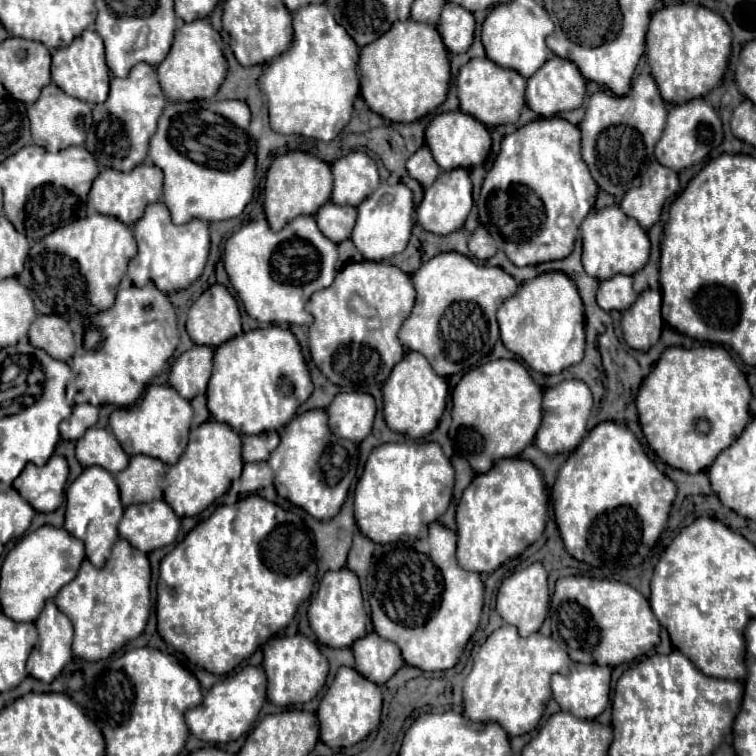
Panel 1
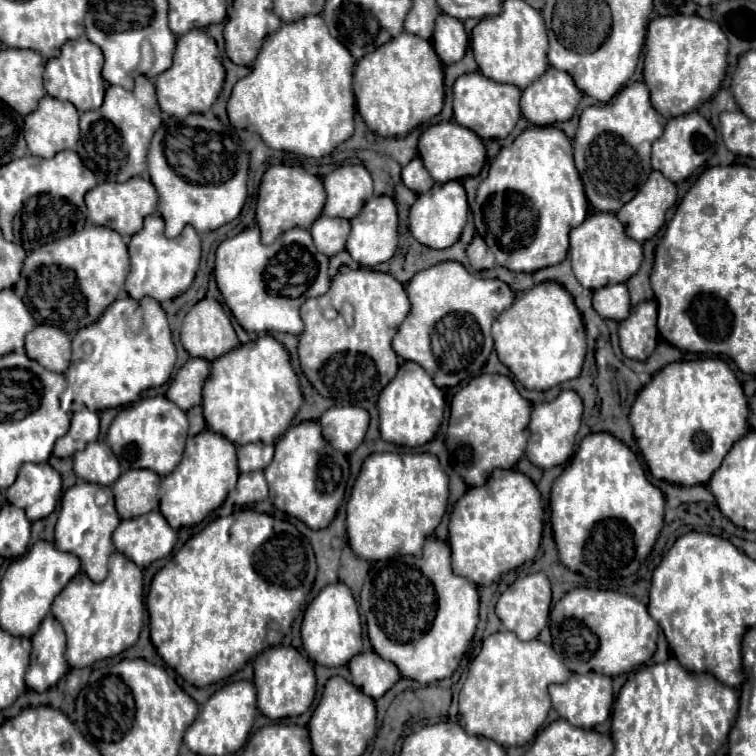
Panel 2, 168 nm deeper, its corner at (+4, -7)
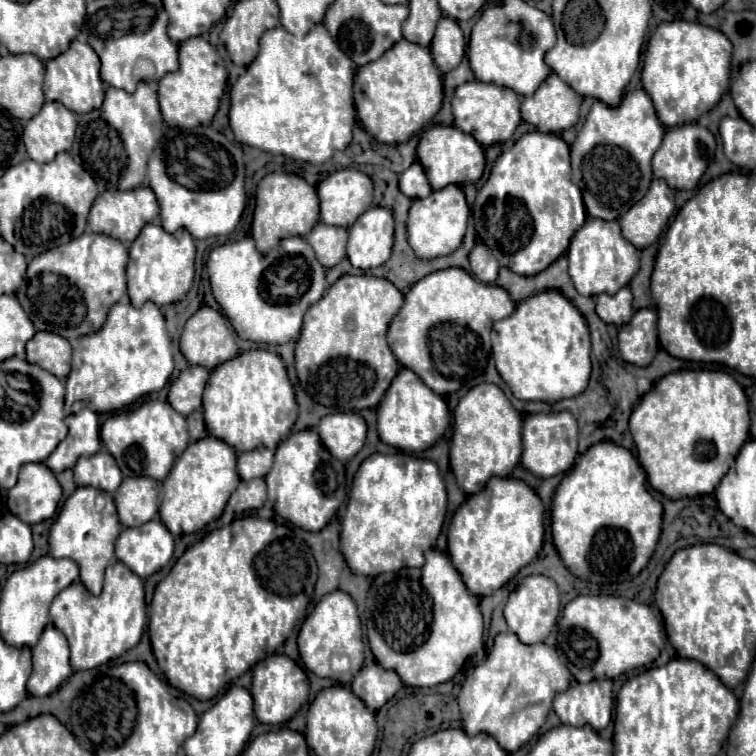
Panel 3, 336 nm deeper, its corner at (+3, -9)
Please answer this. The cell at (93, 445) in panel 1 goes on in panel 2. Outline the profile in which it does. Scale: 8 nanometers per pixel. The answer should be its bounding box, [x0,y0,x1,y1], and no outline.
[73,442,121,486]

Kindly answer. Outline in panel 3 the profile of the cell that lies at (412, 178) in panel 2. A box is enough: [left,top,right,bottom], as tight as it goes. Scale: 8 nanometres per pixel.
[400,162,432,198]

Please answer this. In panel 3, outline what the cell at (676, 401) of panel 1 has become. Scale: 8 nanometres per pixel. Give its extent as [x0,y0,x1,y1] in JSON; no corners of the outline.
[630,370,750,498]

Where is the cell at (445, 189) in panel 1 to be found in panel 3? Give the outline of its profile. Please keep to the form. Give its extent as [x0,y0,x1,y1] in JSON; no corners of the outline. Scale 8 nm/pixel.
[408,186,470,258]

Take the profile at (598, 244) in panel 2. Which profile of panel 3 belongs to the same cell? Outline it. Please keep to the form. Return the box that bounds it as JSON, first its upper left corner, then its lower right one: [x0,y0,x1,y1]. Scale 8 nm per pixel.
[568,218,640,296]

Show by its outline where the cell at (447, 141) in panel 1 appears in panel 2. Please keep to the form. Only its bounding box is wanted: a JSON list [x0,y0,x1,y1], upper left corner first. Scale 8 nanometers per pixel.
[419,122,485,184]

